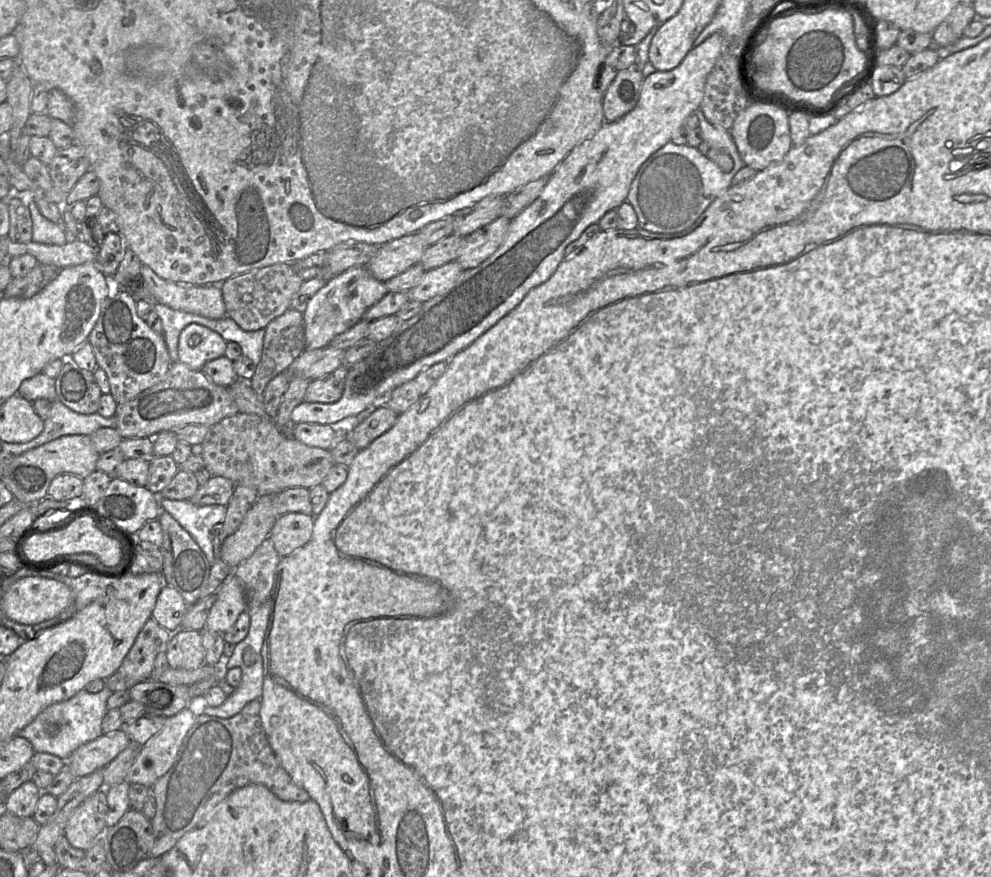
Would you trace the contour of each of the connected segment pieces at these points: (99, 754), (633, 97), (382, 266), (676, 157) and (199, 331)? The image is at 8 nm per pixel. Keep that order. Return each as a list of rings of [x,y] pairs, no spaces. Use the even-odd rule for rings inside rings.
[[[123,730],[102,734],[79,746],[66,760],[66,769],[75,778],[104,769],[121,751],[132,743]]]
[[[636,64],[618,72],[603,95],[604,123],[615,122],[636,106],[644,77]]]
[[[419,233],[409,234],[380,245],[366,267],[373,277],[386,282],[420,264],[427,247]]]
[[[701,109],[694,114],[698,117],[704,142],[727,152],[733,159],[733,169],[723,172],[712,160],[704,156],[696,147],[676,145],[668,142],[652,154],[639,168],[632,181],[626,201],[634,208],[638,217],[638,227],[661,234],[678,233],[690,227],[710,206],[710,204],[730,186],[735,174],[744,166],[730,130],[711,124]]]
[[[189,324],[179,335],[179,361],[192,370],[201,370],[209,361],[224,356],[226,345],[217,332],[199,324]]]

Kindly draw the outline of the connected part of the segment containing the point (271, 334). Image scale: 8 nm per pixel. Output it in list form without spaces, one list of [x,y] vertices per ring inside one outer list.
[[[289,308],[265,328],[262,355],[250,385],[262,398],[267,384],[305,350],[303,313]]]

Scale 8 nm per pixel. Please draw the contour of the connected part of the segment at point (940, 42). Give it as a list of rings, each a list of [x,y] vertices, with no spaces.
[[[960,2],[932,33],[933,44],[937,48],[948,46],[963,36],[965,28],[974,20],[973,5]]]

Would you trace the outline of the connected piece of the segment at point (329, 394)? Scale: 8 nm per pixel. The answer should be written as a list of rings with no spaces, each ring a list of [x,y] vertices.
[[[341,366],[331,374],[311,380],[303,402],[334,403],[344,390],[345,379],[349,368]]]

